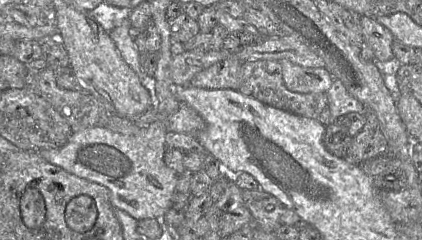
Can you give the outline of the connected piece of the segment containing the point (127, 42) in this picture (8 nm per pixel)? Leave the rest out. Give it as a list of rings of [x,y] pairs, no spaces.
[[[129,18],[124,20],[121,25],[112,29],[109,32],[109,35],[114,41],[125,62],[132,68],[132,70],[143,82],[143,85],[149,90],[152,96],[152,108],[154,109],[154,99],[156,96],[155,77],[150,78],[142,70],[140,64],[141,53],[138,51],[134,42],[134,28],[131,27]]]

